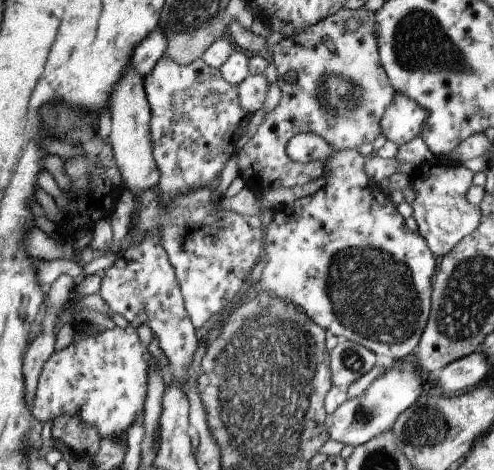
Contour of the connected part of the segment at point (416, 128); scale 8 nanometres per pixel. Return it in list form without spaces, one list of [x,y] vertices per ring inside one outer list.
[[[396,92],[380,123],[381,133],[396,146],[404,146],[420,137],[428,112],[411,98]]]

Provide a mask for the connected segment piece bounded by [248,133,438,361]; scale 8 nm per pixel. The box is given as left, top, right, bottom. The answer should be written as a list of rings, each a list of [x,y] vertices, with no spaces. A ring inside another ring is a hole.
[[[302,133],[293,136],[287,144],[286,152],[293,160],[322,160],[328,161],[325,164],[324,178],[326,184],[318,189],[318,192],[304,196],[295,200],[294,202],[278,205],[272,212],[273,217],[266,229],[264,229],[264,249],[266,255],[266,262],[264,262],[264,270],[262,270],[262,278],[251,289],[251,293],[266,292],[274,298],[282,298],[292,302],[294,306],[300,309],[310,320],[314,320],[318,326],[322,326],[329,334],[339,337],[341,340],[346,339],[352,342],[357,342],[362,346],[374,352],[375,355],[387,356],[396,361],[404,359],[409,354],[414,353],[418,348],[424,328],[429,319],[431,311],[431,292],[432,280],[434,280],[434,272],[438,266],[438,258],[432,254],[428,243],[421,234],[410,230],[406,224],[403,216],[398,212],[397,205],[388,200],[388,192],[380,188],[379,184],[373,179],[370,179],[366,172],[364,172],[364,162],[367,157],[362,156],[357,149],[334,150],[326,139],[312,133]]]

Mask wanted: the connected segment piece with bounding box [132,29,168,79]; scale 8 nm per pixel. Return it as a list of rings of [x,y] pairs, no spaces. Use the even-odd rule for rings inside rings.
[[[161,29],[158,32],[152,32],[134,52],[134,58],[132,58],[132,66],[134,70],[142,76],[142,79],[146,78],[152,72],[152,68],[156,66],[158,60],[165,56],[166,47],[168,46],[168,40],[164,36],[164,32]]]

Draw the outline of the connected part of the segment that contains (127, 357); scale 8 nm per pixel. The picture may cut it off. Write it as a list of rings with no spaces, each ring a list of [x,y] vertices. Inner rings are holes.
[[[129,325],[96,334],[88,327],[88,336],[73,338],[70,346],[55,350],[40,372],[32,416],[43,424],[61,414],[78,416],[82,423],[94,426],[102,439],[107,435],[126,436],[144,408],[148,390],[150,354],[136,329]]]

